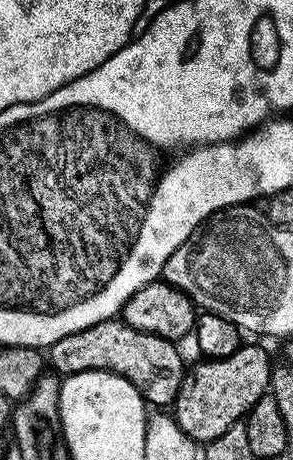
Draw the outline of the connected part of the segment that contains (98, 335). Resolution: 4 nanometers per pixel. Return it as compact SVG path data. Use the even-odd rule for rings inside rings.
M123 321L99 323L82 333L62 337L47 352L46 359L57 376L81 375L91 371L109 371L111 375L121 375L129 379L140 394L153 408L168 409L175 404L176 398L186 378L184 359L180 356L181 348L169 339L154 337L142 333Z

